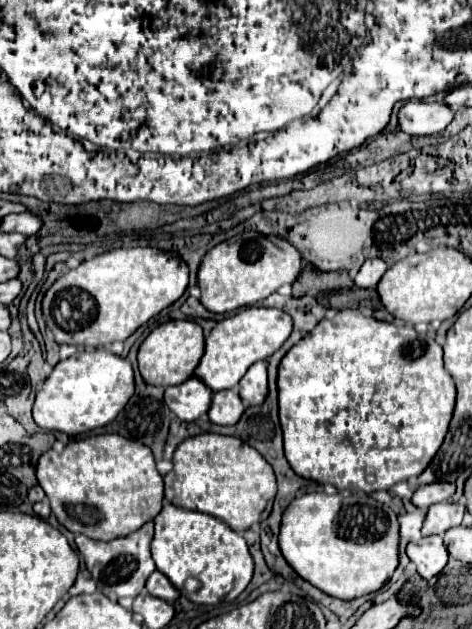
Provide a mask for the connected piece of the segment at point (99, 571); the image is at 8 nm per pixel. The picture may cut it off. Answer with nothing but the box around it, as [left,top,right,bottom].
[75,521,155,597]

